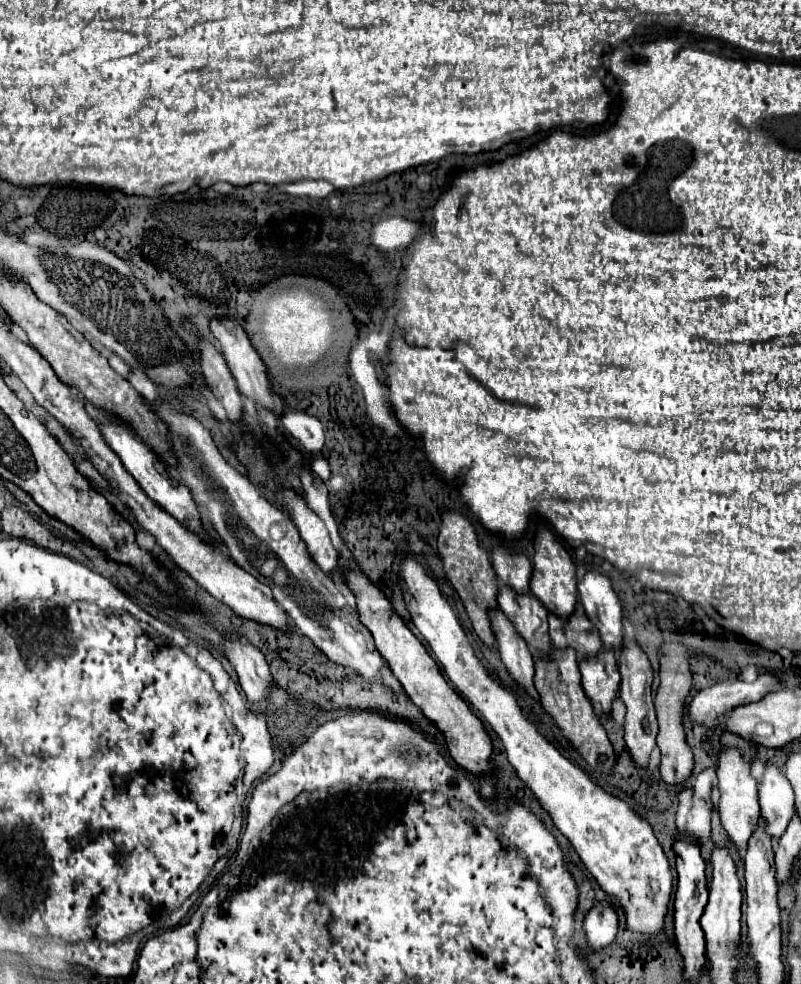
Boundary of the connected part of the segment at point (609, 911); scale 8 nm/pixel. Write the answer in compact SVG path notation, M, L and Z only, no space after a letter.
M607 902L591 908L583 920L583 930L589 948L601 950L609 946L617 934L617 912Z

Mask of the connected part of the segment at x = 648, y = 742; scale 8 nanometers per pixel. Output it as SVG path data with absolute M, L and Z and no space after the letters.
M625 640L625 650L619 654L619 672L621 672L621 700L625 702L627 714L625 714L625 744L631 754L631 760L637 768L649 766L649 754L655 748L657 738L657 716L653 706L653 694L651 694L651 682L653 682L653 670L645 656L645 652L635 644Z

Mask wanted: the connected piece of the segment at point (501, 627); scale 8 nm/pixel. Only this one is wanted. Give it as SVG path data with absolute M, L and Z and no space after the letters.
M493 610L491 614L491 622L493 622L493 630L497 636L497 646L499 646L499 654L501 660L507 668L507 672L511 674L511 678L531 696L537 700L537 692L533 688L533 676L535 676L535 662L533 656L529 654L529 648L525 646L525 642L517 636L517 632L513 630L511 622L505 618L505 614L501 614L499 610Z

